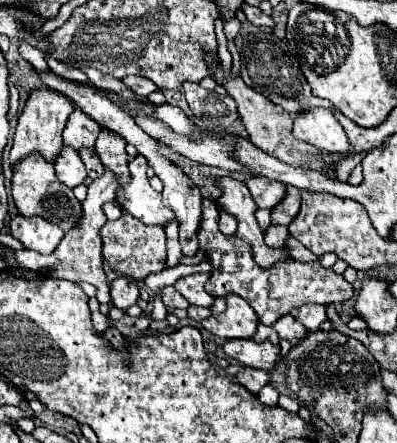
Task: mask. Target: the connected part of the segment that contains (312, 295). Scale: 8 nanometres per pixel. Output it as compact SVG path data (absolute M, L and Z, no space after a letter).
M204 200L202 202L202 222L200 222L200 230L198 230L198 240L200 240L200 250L206 254L206 262L212 266L210 270L210 280L206 282L206 292L212 294L214 298L226 298L228 294L236 294L240 298L244 298L254 312L258 314L258 320L266 326L272 326L280 316L288 314L292 308L300 308L304 304L342 304L346 300L350 300L354 296L354 286L350 282L346 282L344 276L336 274L332 268L322 268L318 262L298 262L294 258L286 258L280 260L276 264L272 264L270 268L260 268L254 262L254 254L250 250L248 244L244 244L240 238L236 236L226 236L220 232L218 228L218 208L212 200Z

